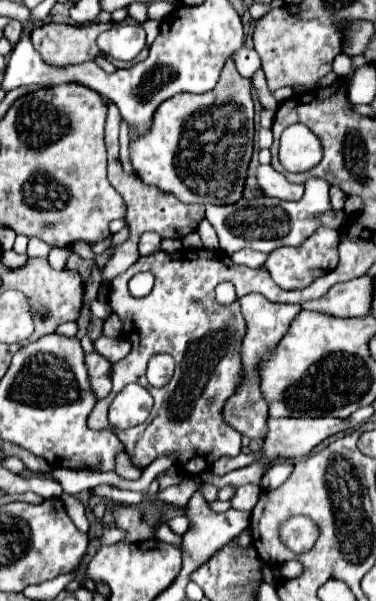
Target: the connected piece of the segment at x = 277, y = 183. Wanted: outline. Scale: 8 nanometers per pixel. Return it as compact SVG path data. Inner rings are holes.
M259 166L257 182L267 196L279 200L299 200L303 196L303 184L289 182L283 174L273 170L273 166Z

